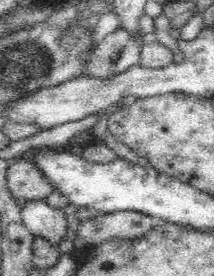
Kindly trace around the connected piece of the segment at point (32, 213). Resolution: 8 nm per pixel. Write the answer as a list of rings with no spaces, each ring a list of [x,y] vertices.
[[[28,200],[20,207],[20,218],[35,236],[40,235],[54,246],[62,237],[68,235],[64,212],[46,204],[45,200]]]

